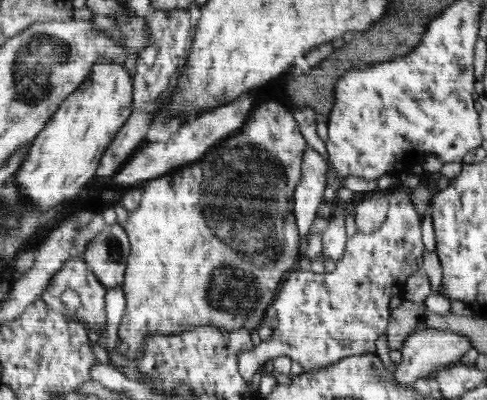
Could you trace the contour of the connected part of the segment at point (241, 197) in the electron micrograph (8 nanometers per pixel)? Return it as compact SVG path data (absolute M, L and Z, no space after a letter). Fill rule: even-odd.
M270 95L252 109L248 119L236 133L225 137L216 146L212 146L202 159L192 164L177 167L159 178L148 180L142 192L140 205L128 212L126 225L123 227L128 236L129 256L124 270L124 285L122 285L122 291L126 296L126 313L122 315L122 322L118 327L118 338L122 343L128 345L126 359L140 360L145 349L144 338L153 334L174 336L200 325L214 326L214 328L228 330L228 332L236 332L238 329L244 328L250 332L259 328L265 320L266 311L273 304L284 279L288 273L298 268L300 237L297 233L293 214L293 193L301 178L302 155L304 155L306 147L309 146L296 125L299 124L294 118L293 109L275 101Z

